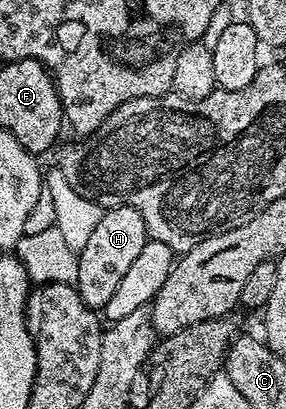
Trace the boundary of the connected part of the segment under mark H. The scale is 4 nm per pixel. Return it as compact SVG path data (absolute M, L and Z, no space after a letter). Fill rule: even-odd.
M131 206L104 209L90 241L78 253L78 277L74 285L85 305L94 310L104 309L147 240L146 224L139 210Z

